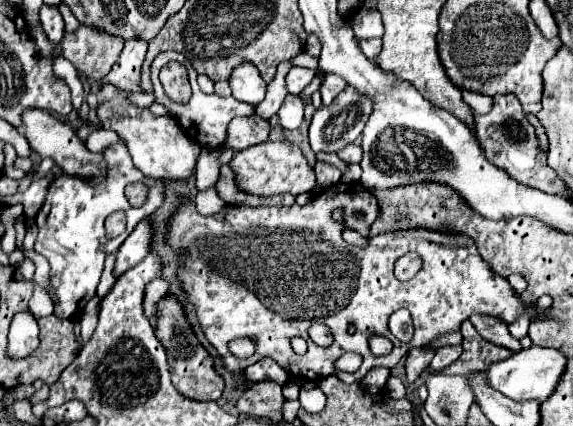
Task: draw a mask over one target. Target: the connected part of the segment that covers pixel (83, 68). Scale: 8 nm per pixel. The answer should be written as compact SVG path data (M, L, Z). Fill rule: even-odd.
M81 25L75 33L67 33L61 41L63 57L91 81L103 79L117 63L123 49L123 39L97 33L93 27Z

